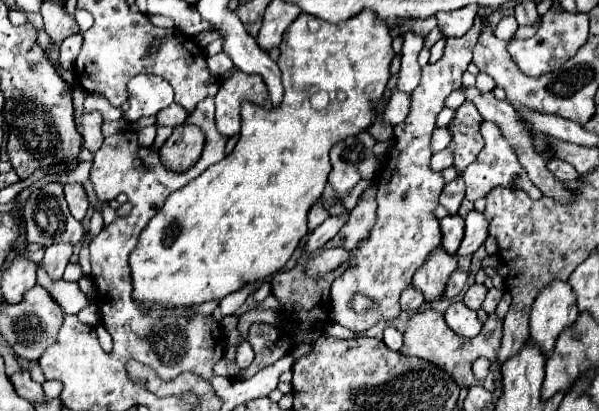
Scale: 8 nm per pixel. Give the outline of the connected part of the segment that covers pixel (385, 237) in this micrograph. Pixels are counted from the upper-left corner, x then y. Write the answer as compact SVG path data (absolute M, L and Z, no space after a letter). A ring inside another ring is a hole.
M477 16L474 24L461 38L449 38L443 56L435 64L423 66L423 78L417 90L411 94L409 114L401 124L395 126L395 146L387 154L387 162L379 172L376 181L379 204L377 222L371 230L371 236L361 242L355 254L355 266L349 268L341 278L337 278L331 286L331 302L335 322L355 330L365 332L381 320L393 320L399 316L399 296L409 286L415 270L427 260L427 256L441 244L439 220L435 218L435 208L439 204L439 194L445 186L443 174L433 172L431 162L431 134L437 128L437 114L445 106L445 98L461 88L461 76L471 62L471 52L477 38L483 30L483 18ZM355 294L371 298L371 310L365 314L357 314L351 310L351 300Z

